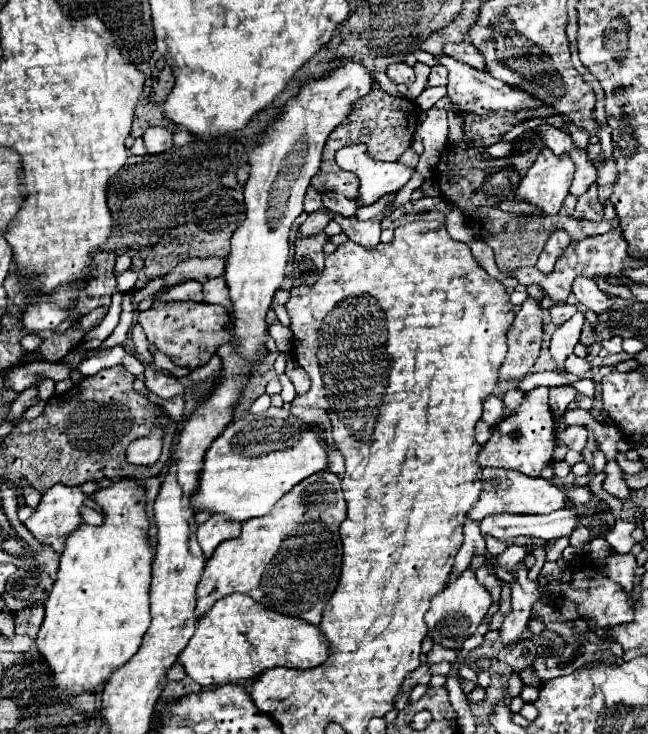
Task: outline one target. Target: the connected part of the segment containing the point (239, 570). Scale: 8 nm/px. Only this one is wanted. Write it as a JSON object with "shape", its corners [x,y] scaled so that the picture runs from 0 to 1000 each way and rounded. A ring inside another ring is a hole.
{"shape":[[[500,640],[457,659],[410,703],[380,708],[367,733],[343,738],[333,747],[302,801],[302,842],[318,837],[333,817],[370,807],[414,831],[491,853],[525,785],[528,744],[522,717],[531,708],[531,698],[534,681],[519,646]],[[503,673],[515,673],[515,684],[503,684]]]}

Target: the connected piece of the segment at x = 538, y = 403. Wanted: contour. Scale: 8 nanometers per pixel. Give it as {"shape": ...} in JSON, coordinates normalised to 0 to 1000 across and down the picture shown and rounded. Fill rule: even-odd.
{"shape":[[[812,540],[809,548],[796,556],[793,567],[778,569],[762,580],[756,599],[744,608],[735,629],[741,638],[753,635],[787,635],[812,649],[833,649],[840,638],[852,632],[852,610],[855,610],[855,567],[846,556],[843,542]]]}

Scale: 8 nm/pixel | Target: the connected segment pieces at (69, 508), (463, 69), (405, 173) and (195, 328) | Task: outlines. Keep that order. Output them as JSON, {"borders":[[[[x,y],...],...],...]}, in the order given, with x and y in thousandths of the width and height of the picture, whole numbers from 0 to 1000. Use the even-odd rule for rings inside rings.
{"borders":[[[[86,659],[74,665],[56,692],[56,698],[37,711],[62,738],[77,741],[86,752],[99,749],[102,733],[127,714],[127,689],[133,673],[123,662]]],[[[676,74],[676,82],[691,95],[691,131],[698,136],[701,147],[707,147],[710,153],[747,158],[747,153],[765,153],[765,150],[781,150],[781,153],[793,153],[793,155],[799,155],[802,150],[812,150],[827,163],[849,163],[849,161],[861,158],[849,144],[827,139],[815,125],[790,120],[790,117],[781,117],[778,112],[753,104],[753,98],[731,95],[728,90],[713,87],[713,84],[688,76],[688,74]]],[[[540,196],[519,207],[519,223],[556,243],[556,262],[549,275],[559,281],[577,278],[599,262],[614,262],[639,240],[639,229],[617,221],[574,218],[562,207],[559,196]]],[[[262,411],[238,414],[225,425],[213,425],[213,441],[222,447],[222,455],[241,477],[253,480],[272,499],[287,499],[293,504],[315,499],[336,471],[358,463],[352,450],[355,428],[346,417],[318,414],[318,411]]]]}

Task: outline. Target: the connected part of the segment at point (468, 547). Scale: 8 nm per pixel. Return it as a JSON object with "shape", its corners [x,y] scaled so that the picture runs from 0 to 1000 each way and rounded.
{"shape":[[[719,708],[716,714],[716,738],[704,755],[704,763],[701,763],[701,771],[698,771],[698,779],[694,779],[694,787],[688,796],[698,796],[713,779],[719,779],[725,774],[725,763],[728,757],[735,755],[750,755],[750,738],[747,738],[747,730],[741,728],[741,722],[735,719],[735,711],[731,708]]]}

